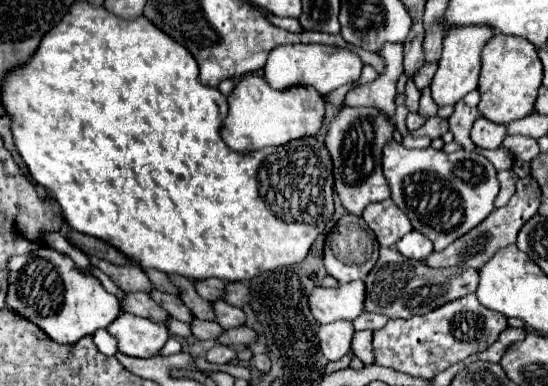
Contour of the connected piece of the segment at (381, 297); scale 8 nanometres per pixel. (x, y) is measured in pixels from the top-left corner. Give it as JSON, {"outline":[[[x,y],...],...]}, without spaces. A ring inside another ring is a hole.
{"outline":[[[380,248],[380,258],[366,278],[366,312],[384,314],[388,318],[412,318],[416,314],[428,314],[446,302],[476,292],[478,270],[460,268],[428,268],[424,262],[404,258],[394,248]]]}

